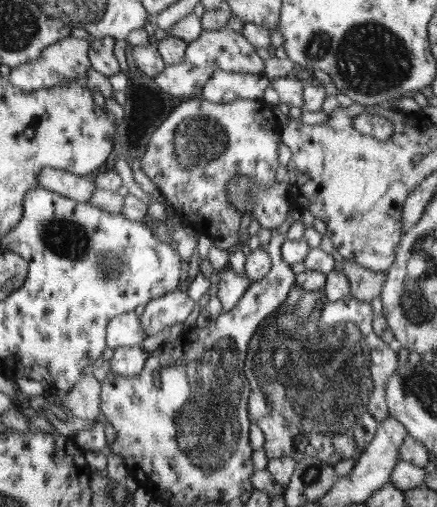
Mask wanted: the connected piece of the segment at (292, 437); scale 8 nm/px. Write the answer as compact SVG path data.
M294 284L284 303L258 327L252 336L245 361L245 374L252 385L247 408L251 423L258 425L265 435L262 449L269 461L292 457L298 463L308 457L320 459L334 467L340 461L350 458L340 447L340 441L346 443L344 447L354 449L352 453L358 456L361 456L360 451L365 451L368 443L366 431L356 433L356 429L364 427L362 419L366 417L364 413L368 411L370 403L370 383L372 393L378 387L386 391L387 379L398 367L397 352L374 333L373 319L373 309L368 302L361 302L351 295L331 302L323 289L306 291Z

